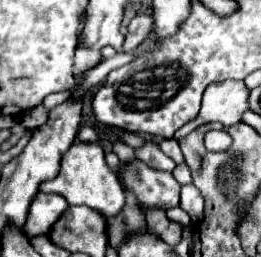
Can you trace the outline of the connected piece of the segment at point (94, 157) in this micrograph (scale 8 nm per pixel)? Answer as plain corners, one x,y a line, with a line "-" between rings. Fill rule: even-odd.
74,142
60,160
60,174
50,182
40,184
40,192
60,194
66,198
66,202
70,206
84,204
84,206
90,206
92,210
100,212
106,218
114,216
124,206
124,188
122,188
116,172
112,172
106,166
102,146
96,142

